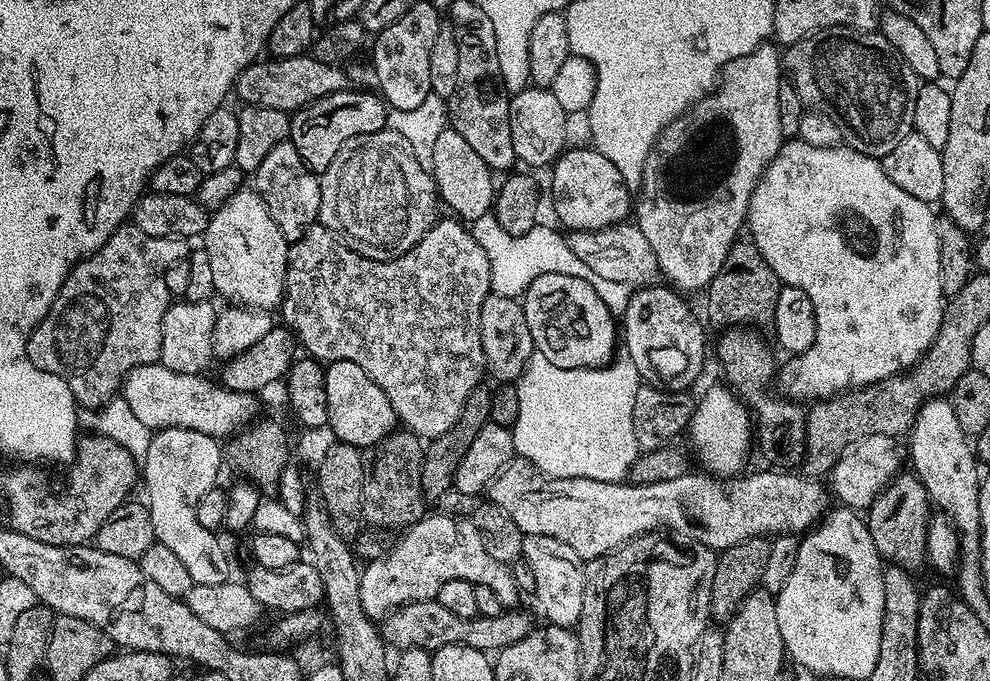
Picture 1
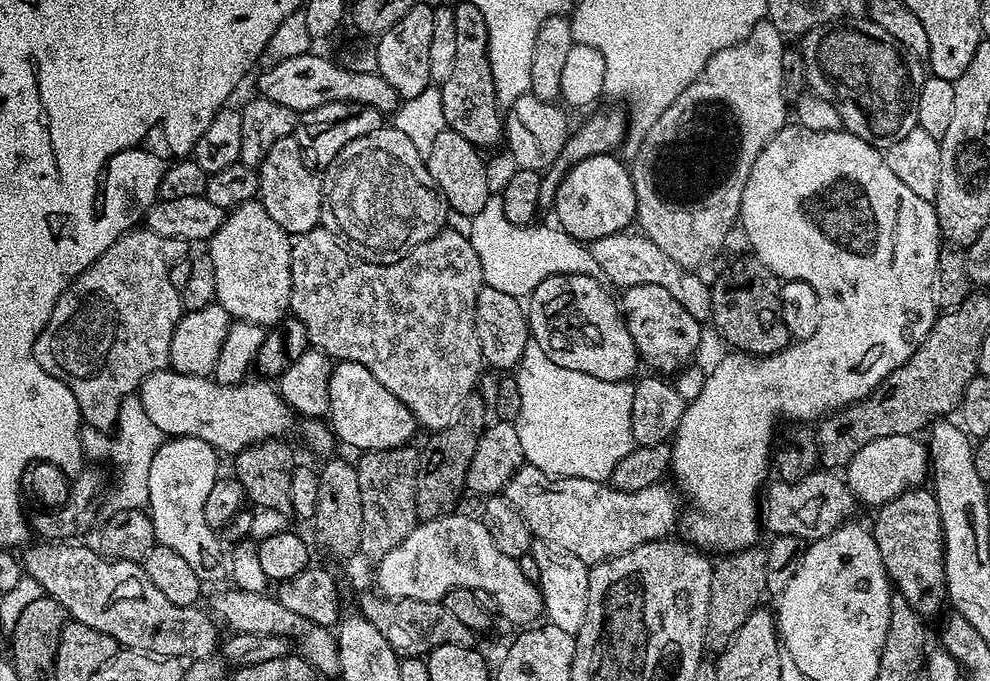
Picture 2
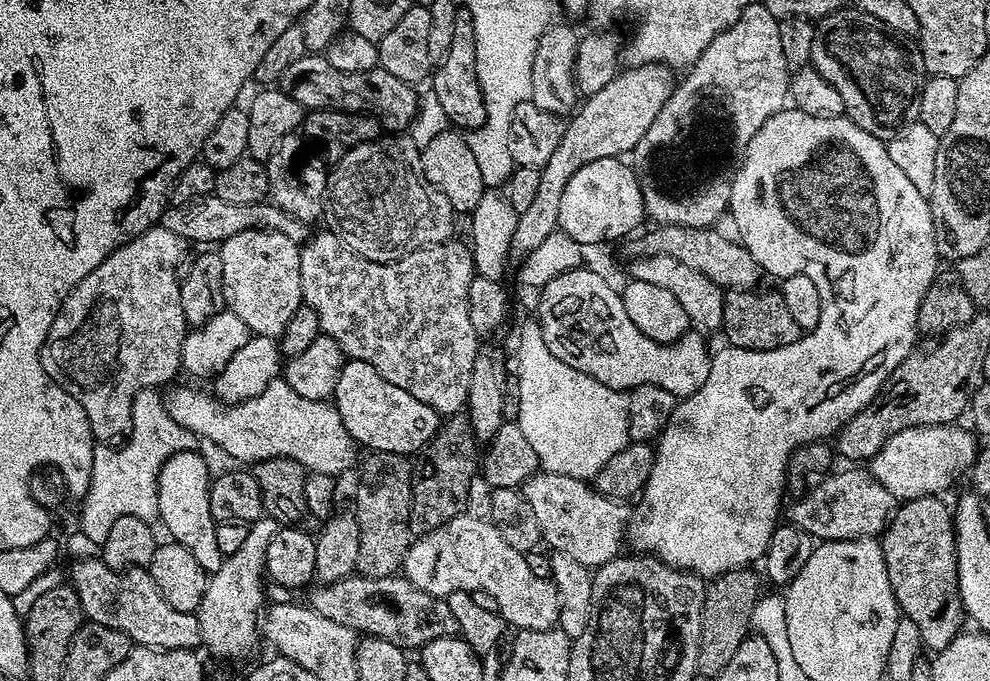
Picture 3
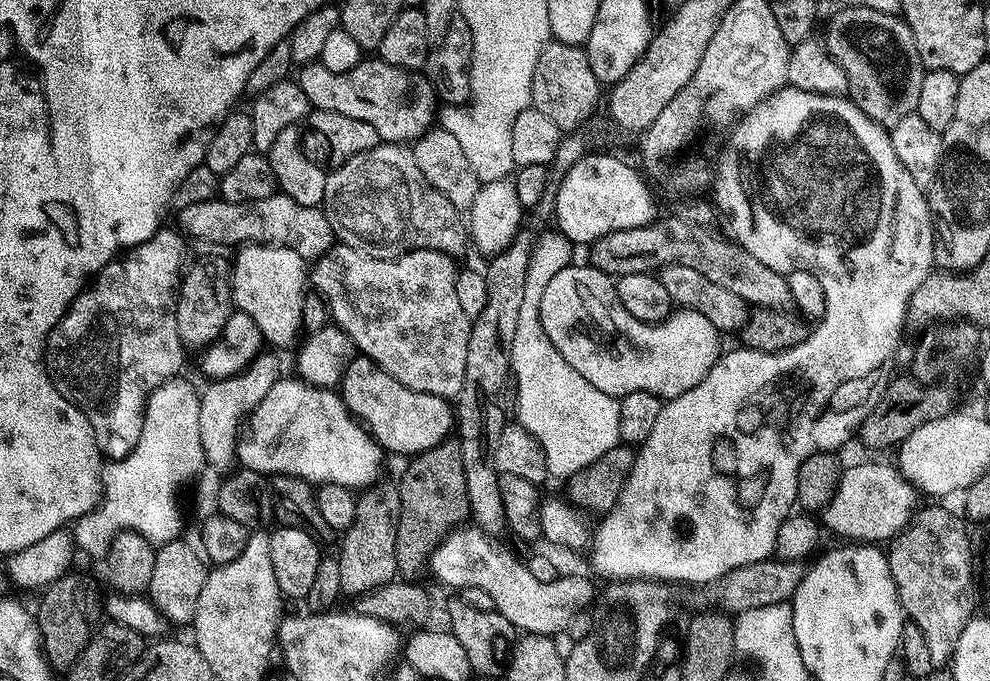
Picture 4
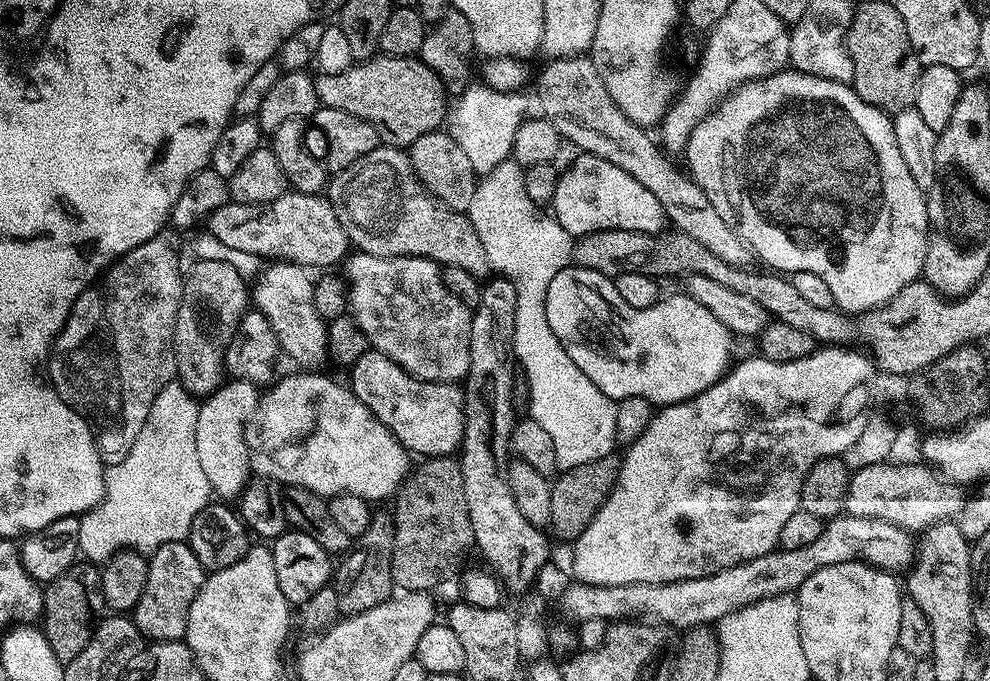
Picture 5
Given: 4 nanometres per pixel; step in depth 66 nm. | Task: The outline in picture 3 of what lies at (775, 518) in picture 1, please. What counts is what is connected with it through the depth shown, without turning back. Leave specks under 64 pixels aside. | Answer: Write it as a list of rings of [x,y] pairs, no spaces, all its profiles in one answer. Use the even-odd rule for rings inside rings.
[[[543,470],[533,472],[531,478],[524,481],[522,491],[530,510],[534,510],[534,518],[538,518],[543,543],[548,543],[549,549],[570,554],[574,562],[582,562],[589,570],[621,555],[620,543],[625,543],[630,523],[627,503],[604,496],[591,483]],[[833,471],[803,496],[793,499],[791,523],[806,530],[817,541],[858,540],[883,533],[894,508],[894,499],[867,471]]]

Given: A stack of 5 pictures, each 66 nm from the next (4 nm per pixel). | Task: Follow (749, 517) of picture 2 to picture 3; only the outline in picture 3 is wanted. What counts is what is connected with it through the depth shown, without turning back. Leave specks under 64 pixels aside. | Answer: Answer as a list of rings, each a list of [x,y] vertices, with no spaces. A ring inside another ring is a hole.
[[[788,106],[775,112],[772,118],[760,127],[758,134],[754,134],[754,138],[744,150],[742,163],[732,178],[728,212],[736,223],[735,235],[744,248],[750,250],[750,254],[767,275],[769,272],[772,276],[783,278],[802,274],[810,278],[814,286],[818,286],[818,298],[822,298],[822,318],[818,318],[818,326],[801,335],[798,342],[782,346],[778,350],[755,352],[724,346],[720,353],[717,351],[713,355],[706,382],[702,382],[702,386],[693,396],[685,396],[677,403],[670,422],[655,441],[656,457],[644,483],[644,490],[638,497],[640,505],[631,513],[631,523],[626,529],[627,539],[636,543],[637,553],[657,556],[671,568],[683,568],[701,578],[715,578],[735,568],[747,568],[755,565],[755,560],[757,563],[763,557],[781,519],[780,503],[783,502],[784,496],[786,497],[788,457],[804,444],[824,442],[833,437],[848,421],[849,416],[861,412],[875,398],[880,387],[888,380],[888,375],[917,347],[916,323],[919,306],[928,288],[938,276],[936,235],[927,196],[918,194],[918,189],[911,184],[910,178],[906,178],[906,174],[902,174],[902,170],[894,166],[888,153],[888,145],[881,137],[862,130],[862,126],[858,126],[845,115],[811,116],[795,106]]]

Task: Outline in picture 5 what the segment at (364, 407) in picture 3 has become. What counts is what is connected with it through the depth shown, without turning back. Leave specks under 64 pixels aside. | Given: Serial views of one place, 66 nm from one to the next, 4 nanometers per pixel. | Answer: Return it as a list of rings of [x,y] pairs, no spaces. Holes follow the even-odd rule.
[[[375,350],[364,352],[362,358],[350,365],[350,372],[353,394],[395,434],[400,445],[407,448],[409,453],[416,455],[417,452],[417,457],[420,458],[450,456],[461,447],[464,436],[464,394],[455,383],[435,384],[429,380],[414,378],[409,372],[402,370],[402,366],[386,358],[386,354]]]

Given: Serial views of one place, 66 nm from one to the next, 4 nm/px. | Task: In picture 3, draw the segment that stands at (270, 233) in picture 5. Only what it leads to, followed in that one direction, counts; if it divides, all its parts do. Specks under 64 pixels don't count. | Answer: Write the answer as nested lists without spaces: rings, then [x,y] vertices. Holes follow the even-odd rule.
[[[215,194],[194,198],[190,202],[182,202],[181,204],[169,203],[161,214],[158,224],[159,227],[178,234],[178,238],[182,238],[185,242],[192,243],[193,240],[196,244],[204,244],[200,246],[219,245],[226,238],[251,228],[270,228],[274,232],[286,234],[286,238],[300,242],[305,239],[304,228],[306,228],[305,221],[287,216],[282,209],[277,208],[271,202],[251,204],[250,206],[234,206],[234,202],[222,202],[222,198],[218,198]]]

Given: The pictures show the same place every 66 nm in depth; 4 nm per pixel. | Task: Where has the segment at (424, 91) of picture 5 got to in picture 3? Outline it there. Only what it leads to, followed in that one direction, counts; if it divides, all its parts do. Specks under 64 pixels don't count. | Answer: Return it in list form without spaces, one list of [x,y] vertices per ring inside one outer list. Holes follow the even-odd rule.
[[[320,54],[304,55],[286,66],[278,84],[305,110],[329,108],[335,112],[360,112],[363,116],[379,120],[381,129],[392,134],[408,130],[420,108],[420,100],[416,97],[417,89],[402,82],[402,78],[394,78],[394,74],[384,68],[377,66],[362,70],[361,73],[343,73],[330,66],[330,62]]]

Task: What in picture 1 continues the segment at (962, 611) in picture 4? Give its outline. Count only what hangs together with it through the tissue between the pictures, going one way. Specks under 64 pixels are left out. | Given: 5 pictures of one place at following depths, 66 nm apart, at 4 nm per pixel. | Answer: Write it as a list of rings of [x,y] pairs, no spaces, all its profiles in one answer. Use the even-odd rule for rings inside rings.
[[[904,470],[893,476],[885,485],[884,490],[866,510],[866,523],[870,530],[870,538],[874,538],[874,546],[878,554],[889,565],[897,568],[916,570],[921,563],[925,563],[926,534],[930,519],[930,501],[928,489],[920,481],[919,475]]]

